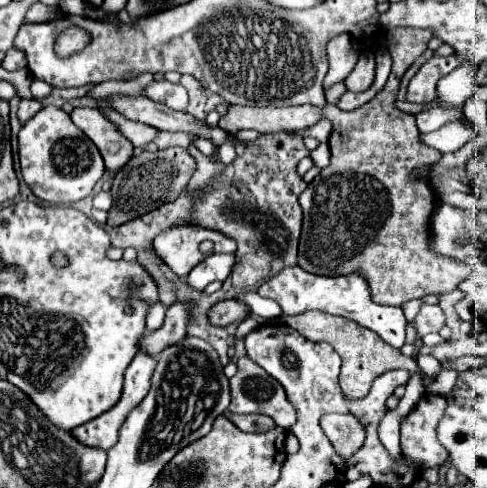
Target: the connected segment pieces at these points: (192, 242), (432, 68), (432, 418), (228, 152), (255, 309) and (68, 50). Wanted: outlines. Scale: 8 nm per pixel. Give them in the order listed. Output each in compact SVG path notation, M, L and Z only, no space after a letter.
M183 223L183 225L173 225L169 229L165 229L163 233L159 233L153 241L155 251L159 253L159 257L171 267L171 271L179 277L189 275L189 271L203 261L203 253L199 251L201 241L215 241L215 247L219 247L219 243L225 243L221 251L225 253L235 253L237 245L235 239L201 227L201 225L193 225L193 223Z
M457 53L449 55L449 57L441 57L441 55L433 55L417 73L415 77L409 81L407 87L407 101L411 103L429 103L437 97L437 81L451 73L453 69L457 69L465 59Z
M423 393L411 413L401 421L401 449L421 471L439 469L447 461L435 431L443 413L445 397Z
M225 143L225 145L221 145L221 147L219 147L219 159L221 159L221 163L223 163L223 165L229 165L229 163L233 163L233 161L237 159L235 145L231 145L231 143Z
M257 292L241 293L236 299L249 305L253 313L267 320L276 319L281 315L281 308L277 302L263 298Z
M69 27L69 29L65 29L57 37L57 41L55 41L55 53L57 53L57 57L63 57L63 59L71 57L77 51L81 51L89 41L91 41L91 37L89 37L89 33L85 29L81 29L81 27Z

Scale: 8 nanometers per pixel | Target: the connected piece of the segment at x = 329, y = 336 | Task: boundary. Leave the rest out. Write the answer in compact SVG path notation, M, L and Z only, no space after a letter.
M303 311L299 315L281 315L279 317L285 325L297 329L301 335L305 335L311 341L327 341L333 345L333 349L339 353L343 365L341 365L341 375L339 375L339 385L343 389L343 394L348 399L360 399L365 397L371 388L371 383L383 375L385 371L391 369L408 369L412 372L420 371L417 363L411 357L401 355L399 349L389 347L379 335L373 335L373 331L365 331L361 325L341 319L335 315L327 315L323 311Z

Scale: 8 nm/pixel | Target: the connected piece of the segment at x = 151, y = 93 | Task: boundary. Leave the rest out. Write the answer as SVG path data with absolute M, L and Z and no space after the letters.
M151 81L145 89L143 95L149 97L151 101L163 103L175 111L183 111L187 107L187 91L181 83L169 83L169 81Z

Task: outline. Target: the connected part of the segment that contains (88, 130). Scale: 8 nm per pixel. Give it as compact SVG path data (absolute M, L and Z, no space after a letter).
M75 107L69 117L97 145L107 169L117 171L131 159L133 145L97 109Z

